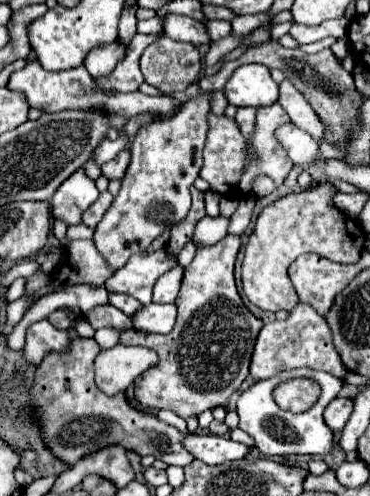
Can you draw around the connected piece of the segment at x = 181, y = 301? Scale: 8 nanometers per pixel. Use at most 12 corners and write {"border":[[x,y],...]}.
{"border":[[239,235],[197,251],[173,331],[119,343],[159,355],[143,411],[189,419],[247,379],[263,321],[243,305]]}

